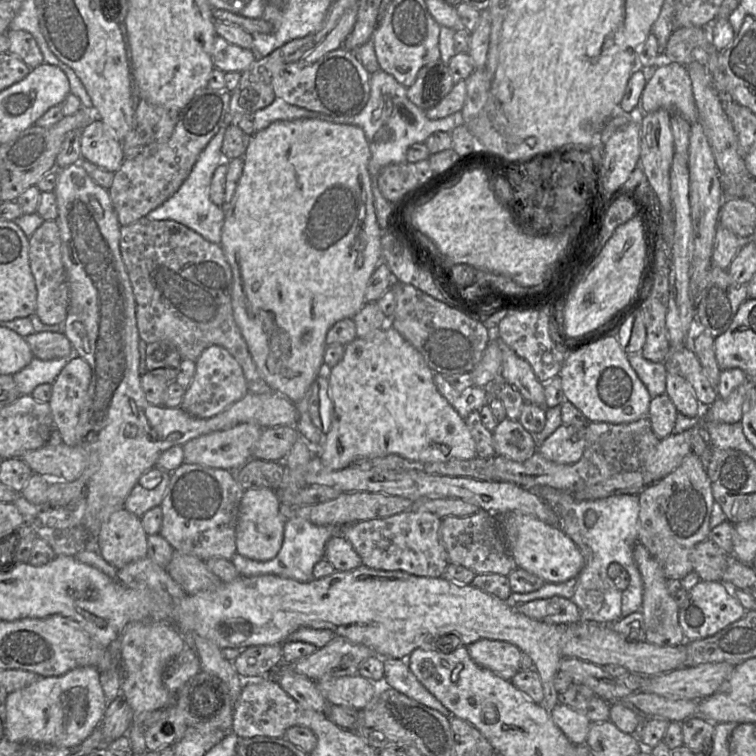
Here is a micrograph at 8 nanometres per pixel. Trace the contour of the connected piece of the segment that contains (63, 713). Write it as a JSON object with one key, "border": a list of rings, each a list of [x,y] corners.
{"border":[[[92,666],[72,669],[60,676],[45,676],[6,698],[6,733],[12,742],[38,742],[69,749],[77,748],[101,723],[107,698],[100,683],[100,672]]]}

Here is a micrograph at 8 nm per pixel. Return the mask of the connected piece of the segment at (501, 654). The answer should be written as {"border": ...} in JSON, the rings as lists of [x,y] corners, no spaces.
{"border":[[[481,639],[467,647],[470,657],[476,664],[504,680],[511,681],[521,670],[522,651],[514,644]]]}

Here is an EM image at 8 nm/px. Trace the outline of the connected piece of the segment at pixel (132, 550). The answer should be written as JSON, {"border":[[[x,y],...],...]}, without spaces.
{"border":[[[122,508],[102,524],[94,548],[105,561],[120,569],[147,557],[147,538],[141,518]]]}

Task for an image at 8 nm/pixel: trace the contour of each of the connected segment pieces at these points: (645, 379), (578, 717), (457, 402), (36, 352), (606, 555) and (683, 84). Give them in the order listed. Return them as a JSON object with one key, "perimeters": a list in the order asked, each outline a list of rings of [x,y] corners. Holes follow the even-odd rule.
{"perimeters":[[[[641,353],[627,354],[627,357],[652,399],[666,393],[667,371],[663,362],[651,362],[645,359]]],[[[556,704],[550,712],[554,723],[562,730],[574,745],[586,744],[591,721],[585,713],[573,710],[569,706]]],[[[432,371],[432,373],[439,393],[464,420],[472,411],[480,411],[484,405],[489,403],[489,390],[487,388],[474,385],[463,391],[457,391],[442,374],[436,371]]],[[[35,332],[25,337],[34,357],[40,360],[69,359],[74,350],[69,339],[60,332]]],[[[550,486],[538,487],[534,491],[557,513],[558,527],[577,545],[583,555],[584,565],[577,576],[566,582],[546,582],[540,589],[529,593],[512,592],[509,601],[515,605],[560,596],[577,605],[581,621],[600,624],[611,624],[631,613],[641,611],[643,582],[633,558],[633,548],[639,542],[638,495],[618,494],[595,500],[576,500],[570,492]],[[611,563],[620,564],[629,574],[629,585],[623,592],[616,588],[607,574]]],[[[663,63],[659,66],[646,82],[641,101],[644,115],[664,108],[670,112],[670,116],[671,113],[678,113],[690,124],[698,121],[698,111],[693,97],[691,79],[687,68],[679,63]]]]}

